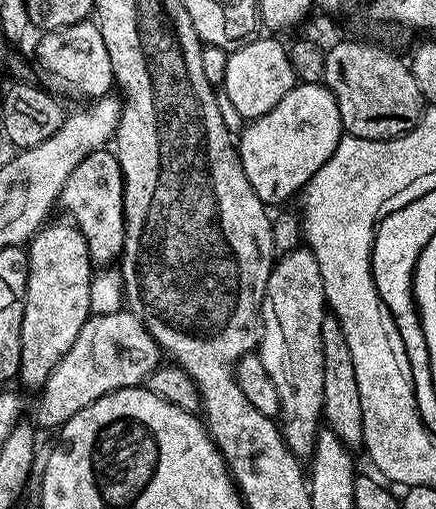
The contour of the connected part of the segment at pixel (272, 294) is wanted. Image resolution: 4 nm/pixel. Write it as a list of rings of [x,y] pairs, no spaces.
[[[297,248],[275,261],[270,269],[268,284],[264,288],[262,313],[260,315],[260,341],[256,353],[264,360],[264,369],[276,384],[280,396],[280,429],[282,439],[299,460],[309,459],[314,452],[318,432],[323,425],[324,404],[324,352],[322,351],[322,322],[328,317],[324,296],[324,280],[320,280],[320,264],[309,248]]]

